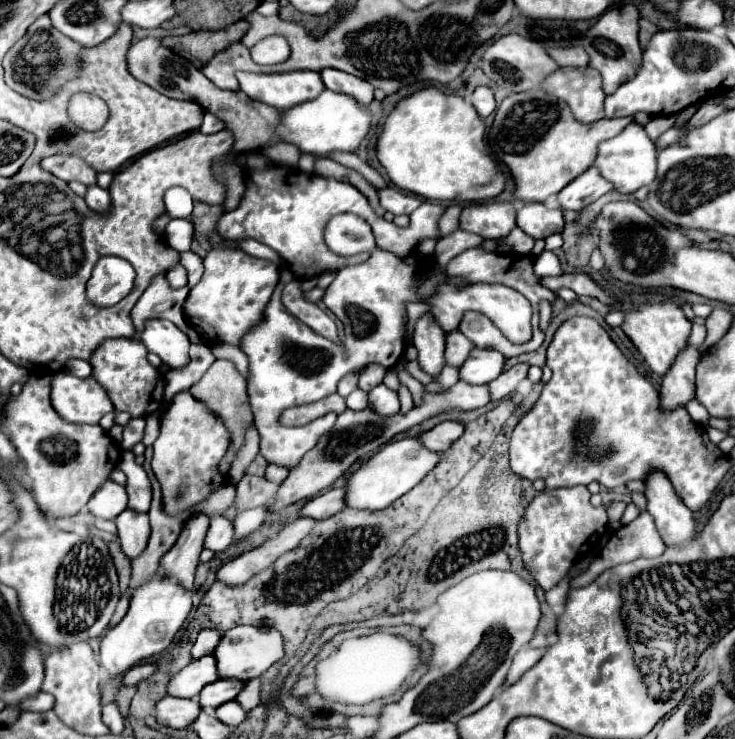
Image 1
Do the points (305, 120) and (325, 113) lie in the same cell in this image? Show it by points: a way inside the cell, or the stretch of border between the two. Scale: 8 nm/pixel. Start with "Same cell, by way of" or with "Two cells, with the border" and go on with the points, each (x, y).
Same cell, by way of (315, 120)

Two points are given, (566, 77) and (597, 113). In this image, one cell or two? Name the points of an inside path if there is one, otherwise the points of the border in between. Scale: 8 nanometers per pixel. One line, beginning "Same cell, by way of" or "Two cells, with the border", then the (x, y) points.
Same cell, by way of (581, 77)

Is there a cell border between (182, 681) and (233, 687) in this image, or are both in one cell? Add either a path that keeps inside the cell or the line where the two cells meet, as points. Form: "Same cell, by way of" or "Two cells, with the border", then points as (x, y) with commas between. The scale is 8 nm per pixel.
Two cells, with the border (198, 697), (200, 691), (203, 690), (205, 686), (208, 686), (213, 682), (217, 682), (217, 680), (220, 680), (220, 678)

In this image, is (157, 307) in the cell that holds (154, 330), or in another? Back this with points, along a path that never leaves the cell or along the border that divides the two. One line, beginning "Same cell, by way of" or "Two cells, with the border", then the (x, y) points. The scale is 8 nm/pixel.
Two cells, with the border (139, 336), (140, 333), (143, 331), (145, 321), (153, 318), (159, 318), (160, 320), (170, 320), (178, 328), (180, 328), (182, 332), (185, 333)

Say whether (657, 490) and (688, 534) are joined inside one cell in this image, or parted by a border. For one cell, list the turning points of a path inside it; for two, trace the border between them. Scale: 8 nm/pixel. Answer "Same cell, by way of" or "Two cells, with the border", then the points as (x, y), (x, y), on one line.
Same cell, by way of (684, 522)

